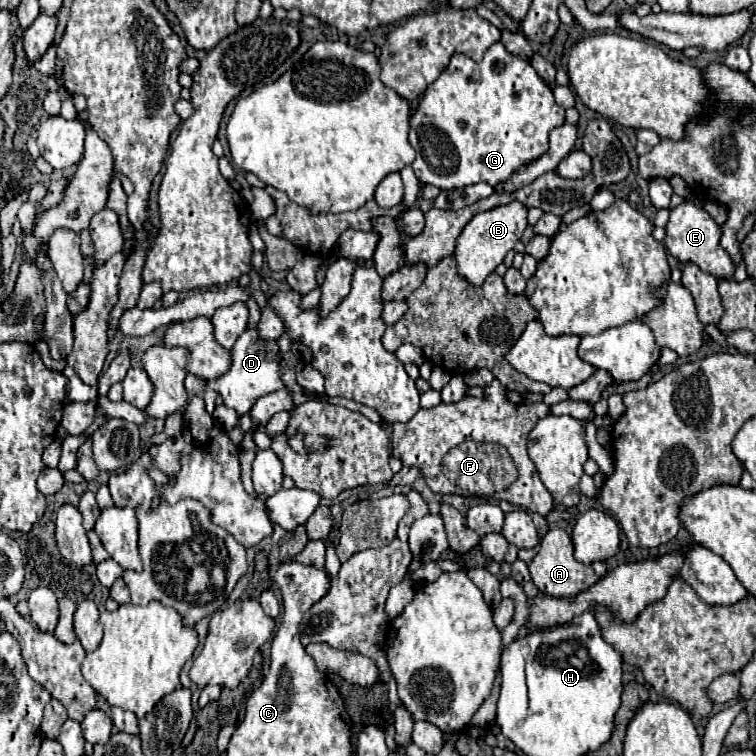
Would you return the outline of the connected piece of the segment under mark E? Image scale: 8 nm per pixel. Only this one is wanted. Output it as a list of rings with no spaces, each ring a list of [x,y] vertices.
[[[683,202],[677,208],[671,210],[669,222],[665,226],[665,248],[681,262],[693,262],[697,264],[703,272],[715,276],[717,280],[723,278],[733,278],[735,274],[735,264],[729,256],[727,250],[721,248],[719,240],[721,240],[721,226],[703,210],[697,208],[691,202]]]

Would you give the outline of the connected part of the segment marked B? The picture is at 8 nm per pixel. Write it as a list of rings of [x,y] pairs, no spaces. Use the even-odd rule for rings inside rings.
[[[511,202],[487,212],[479,212],[473,220],[461,230],[455,242],[455,260],[457,272],[463,276],[471,286],[481,286],[485,278],[503,262],[505,254],[513,250],[513,246],[521,240],[523,230],[527,228],[527,208],[519,202]]]

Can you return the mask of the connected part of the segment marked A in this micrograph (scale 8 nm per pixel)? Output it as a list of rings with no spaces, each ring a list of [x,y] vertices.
[[[553,528],[543,536],[541,548],[539,548],[537,556],[533,558],[533,562],[529,564],[529,572],[531,572],[533,584],[539,588],[541,594],[549,594],[555,598],[573,598],[573,596],[589,590],[593,584],[597,584],[601,580],[599,574],[607,572],[607,564],[605,562],[593,562],[593,564],[577,562],[573,558],[571,536],[561,528]]]

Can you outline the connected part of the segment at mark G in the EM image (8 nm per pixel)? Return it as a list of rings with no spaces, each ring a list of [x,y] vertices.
[[[495,42],[481,62],[475,62],[465,54],[453,54],[441,76],[427,86],[417,112],[411,116],[409,142],[417,154],[411,166],[423,184],[441,190],[465,188],[477,182],[497,186],[509,180],[519,168],[539,160],[549,150],[549,132],[563,122],[565,108],[557,106],[545,80],[535,72],[529,60],[507,52],[501,42]]]

